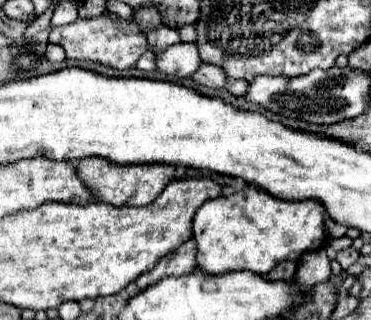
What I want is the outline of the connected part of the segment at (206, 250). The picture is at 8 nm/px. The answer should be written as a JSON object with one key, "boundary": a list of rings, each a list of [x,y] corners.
{"boundary":[[[250,185],[229,196],[210,199],[198,209],[194,217],[194,241],[198,243],[198,267],[212,275],[222,275],[226,271],[240,271],[240,269],[266,275],[280,261],[296,261],[304,251],[320,249],[326,243],[324,215],[326,215],[326,209],[316,199],[278,201],[266,191]]]}

